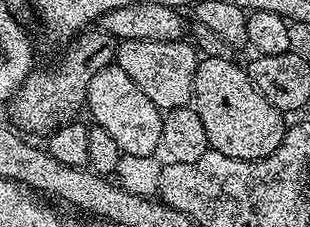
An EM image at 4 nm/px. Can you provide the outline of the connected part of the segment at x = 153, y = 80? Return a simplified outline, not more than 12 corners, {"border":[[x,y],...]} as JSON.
{"border":[[184,39],[117,44],[114,64],[162,111],[186,108],[198,64]]}

